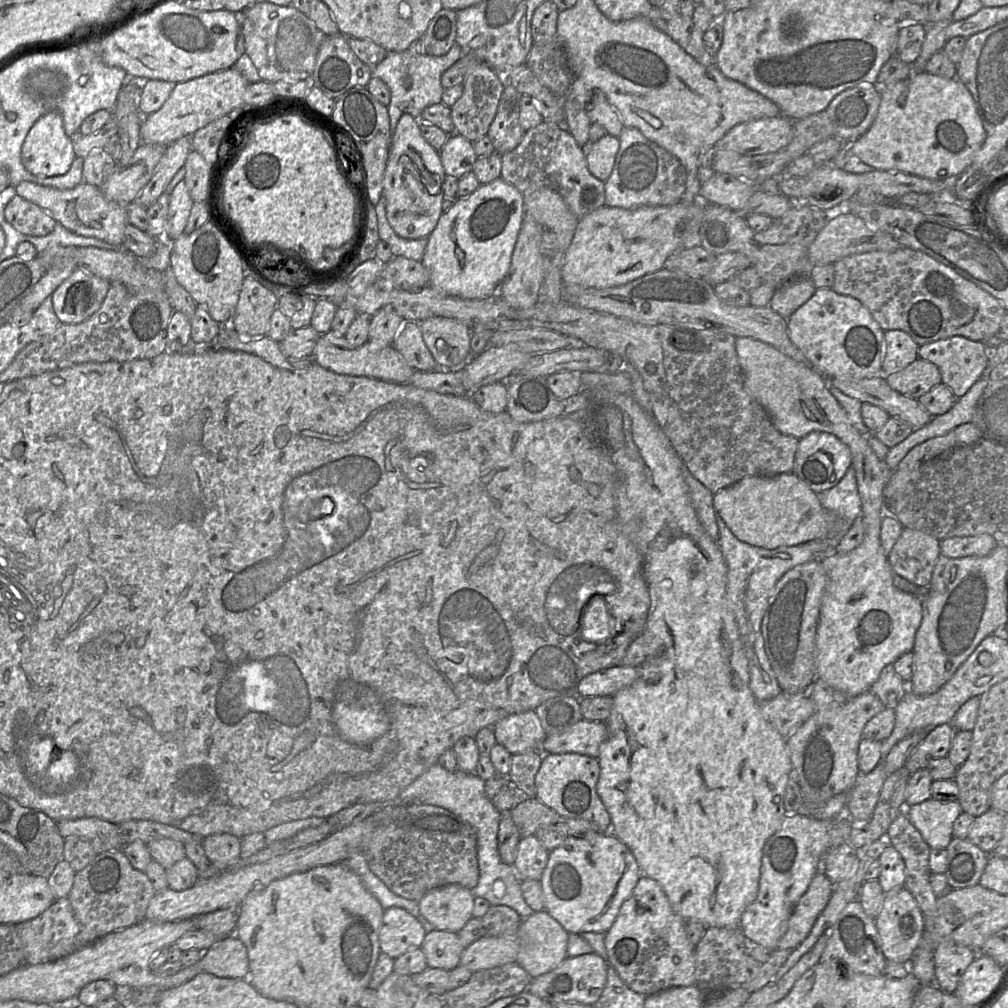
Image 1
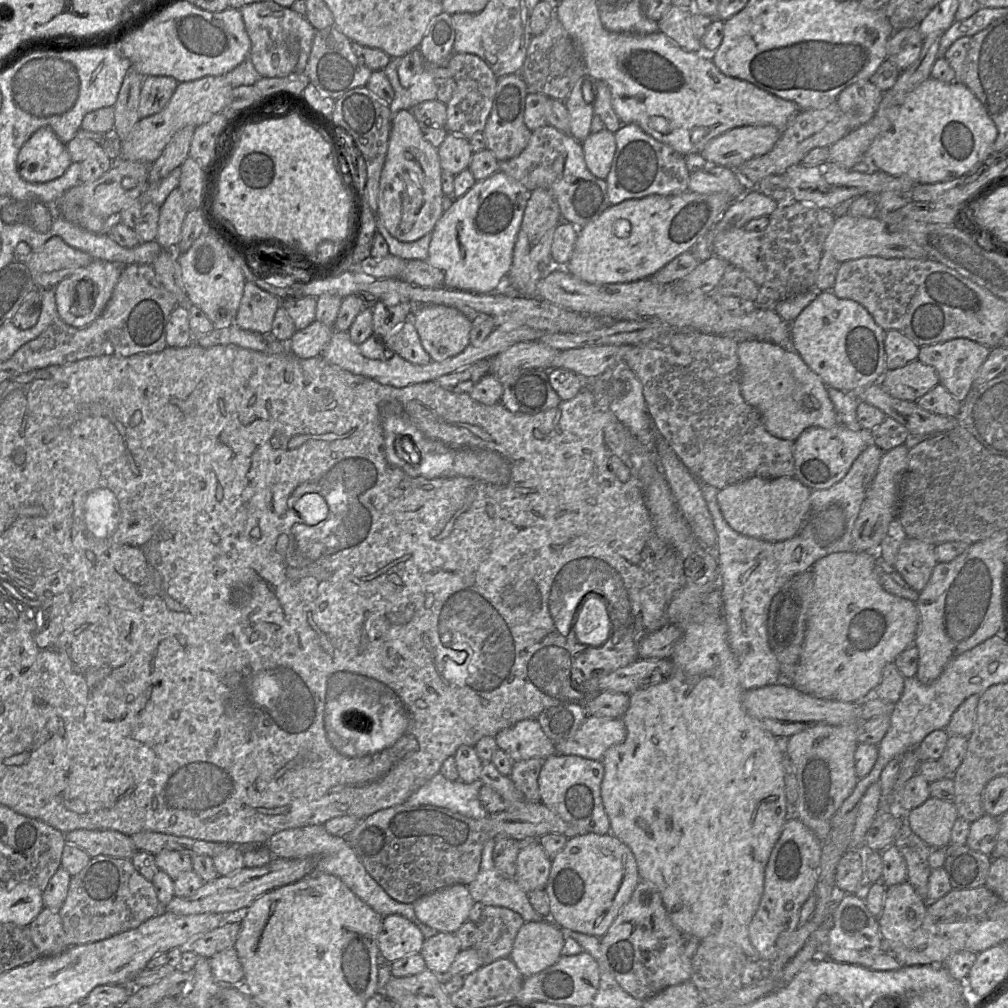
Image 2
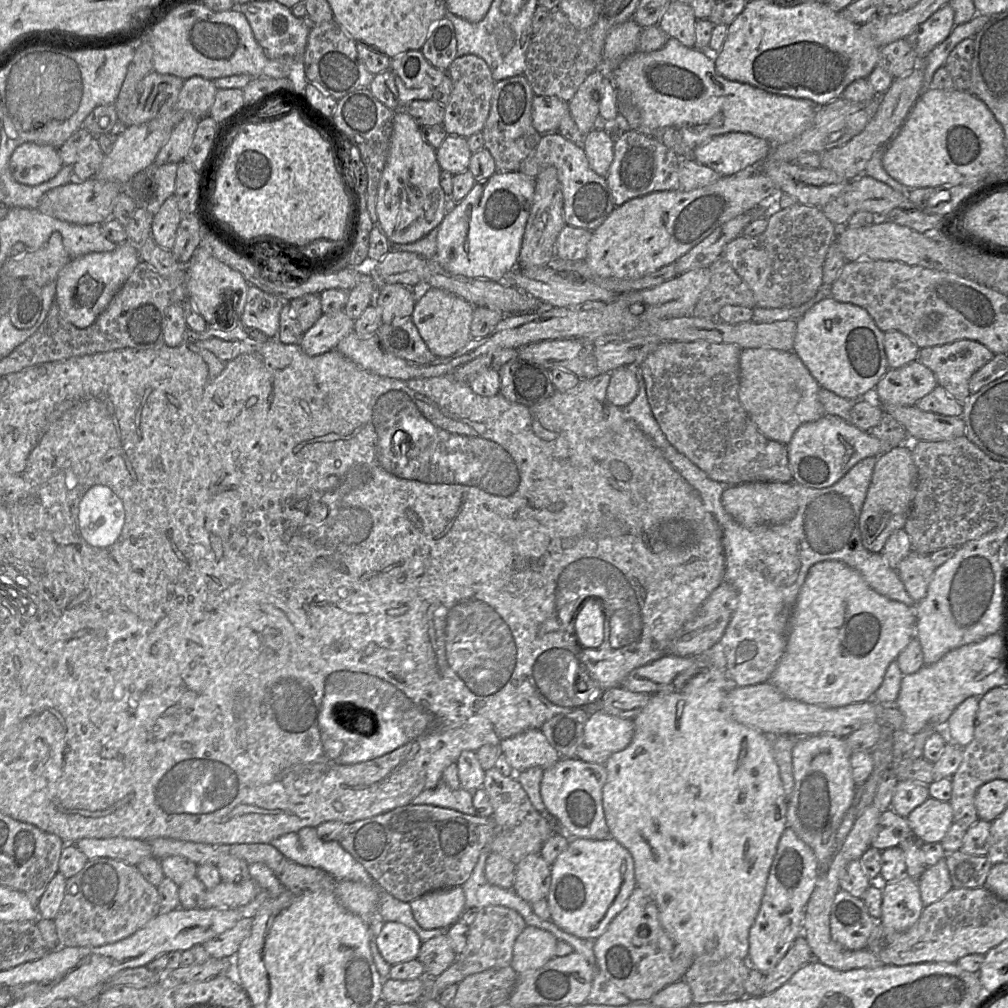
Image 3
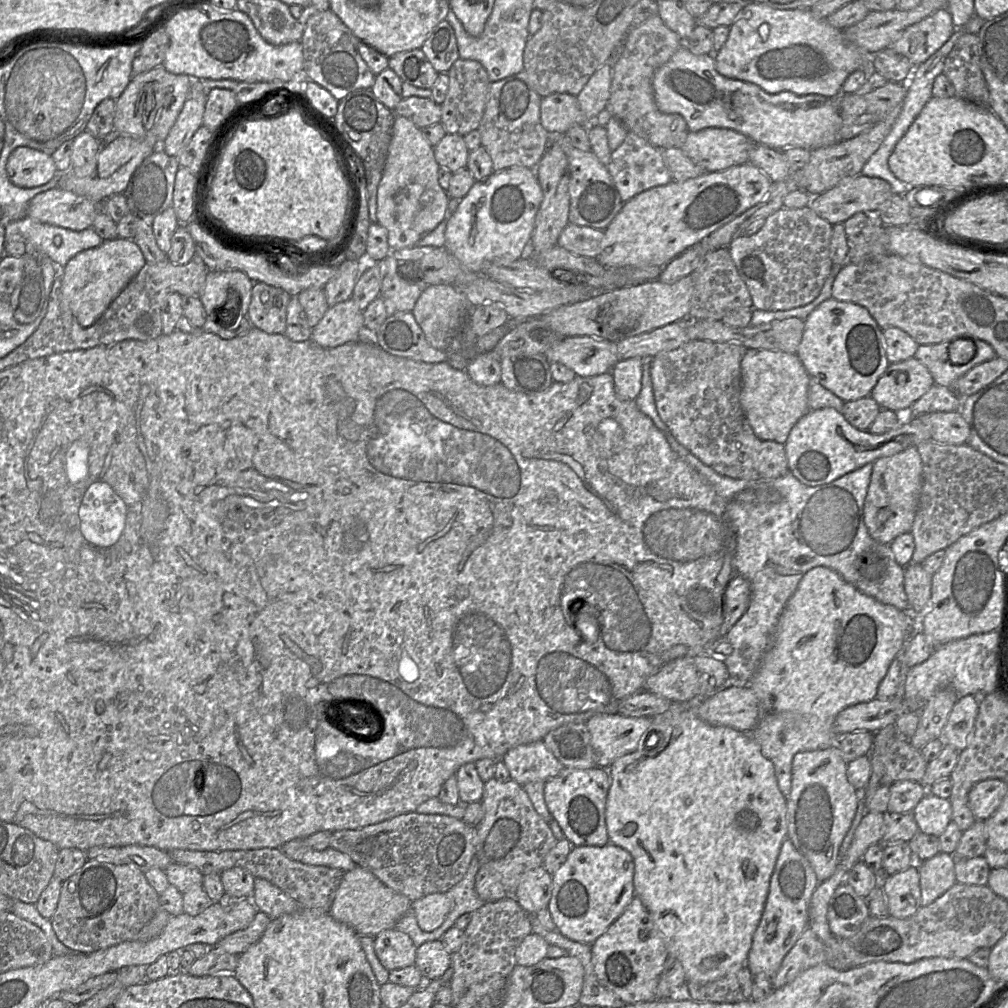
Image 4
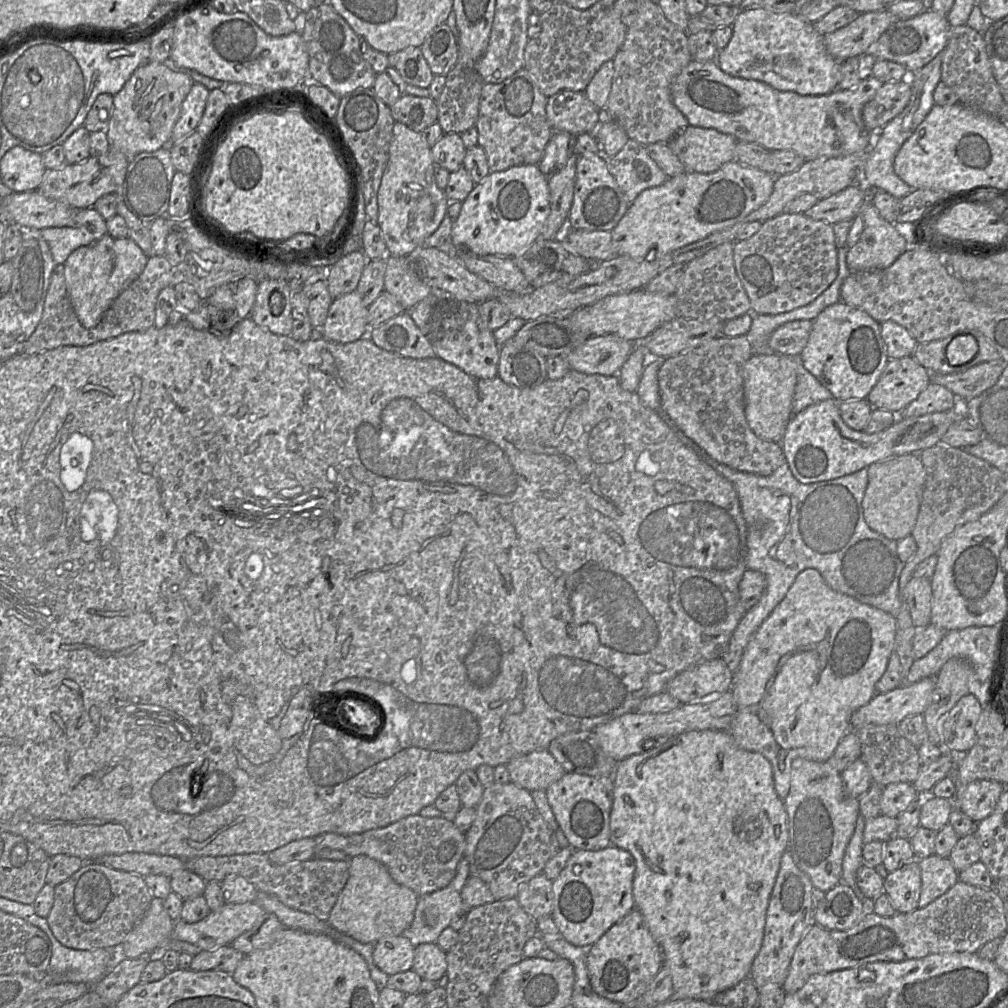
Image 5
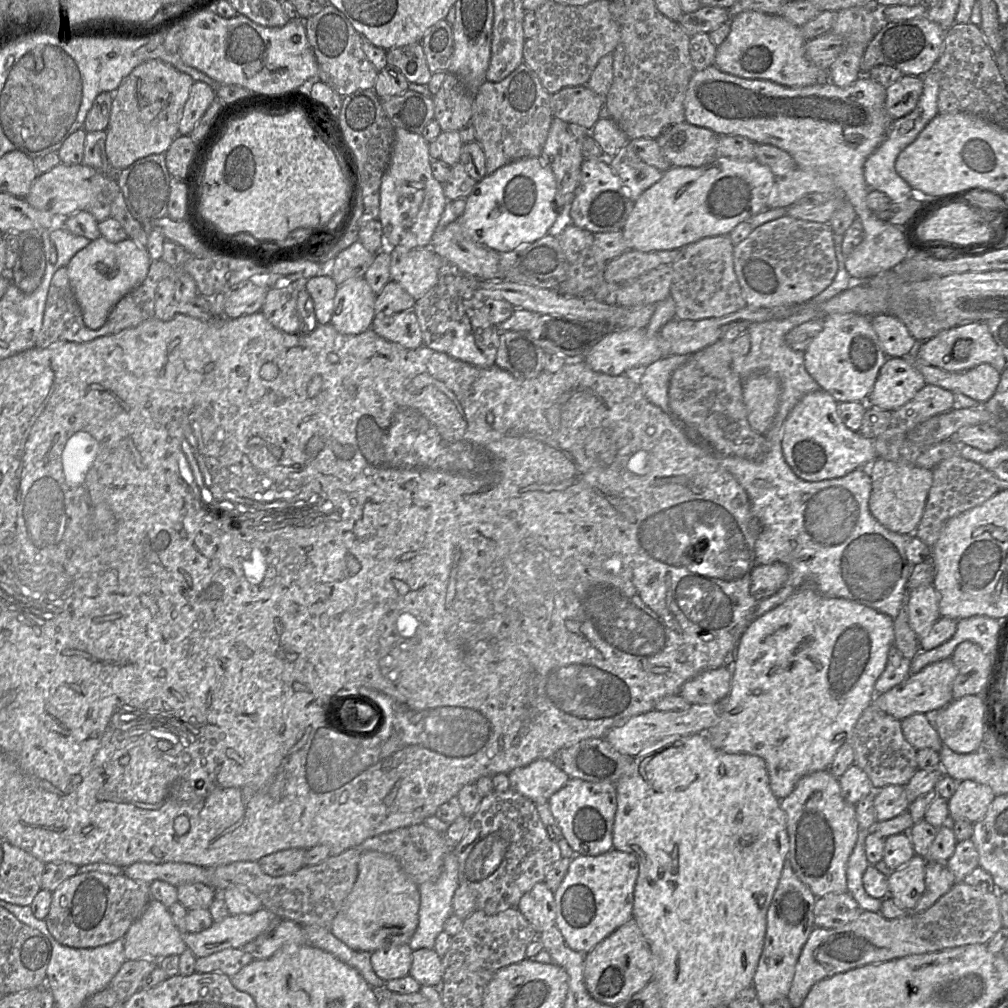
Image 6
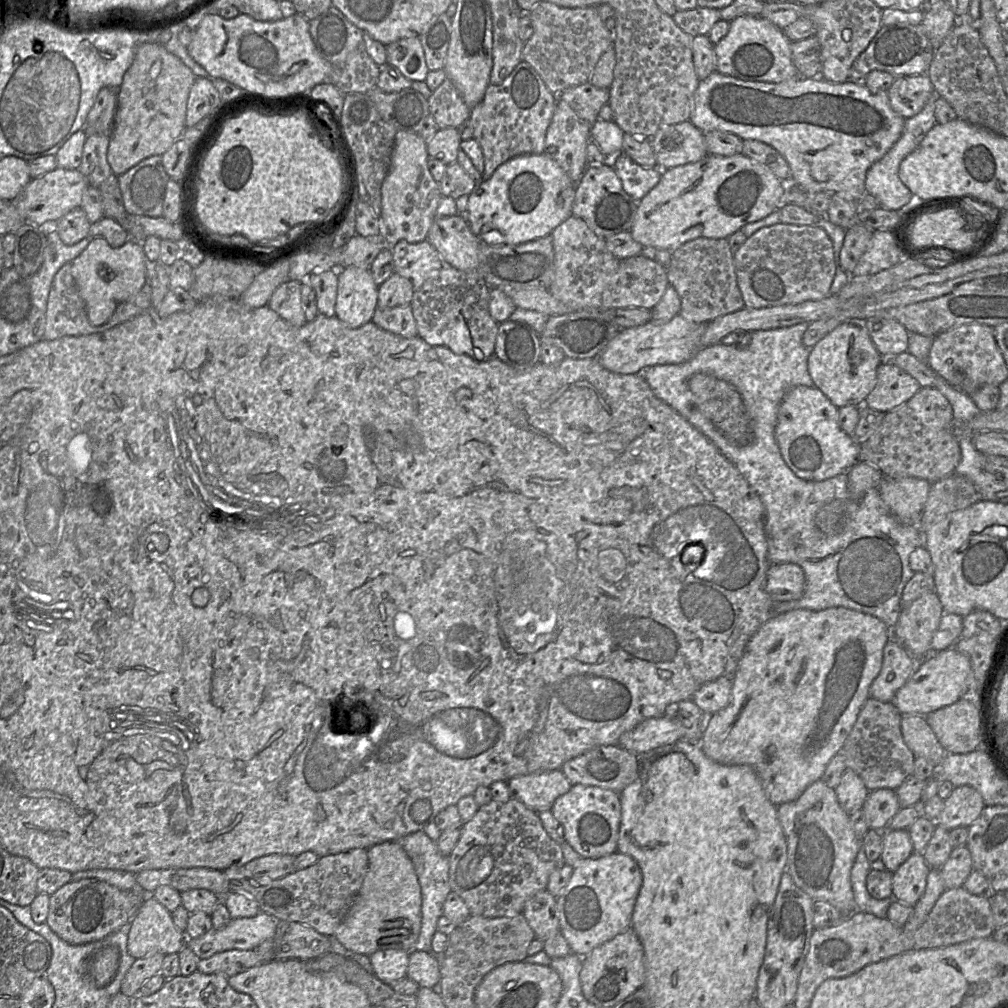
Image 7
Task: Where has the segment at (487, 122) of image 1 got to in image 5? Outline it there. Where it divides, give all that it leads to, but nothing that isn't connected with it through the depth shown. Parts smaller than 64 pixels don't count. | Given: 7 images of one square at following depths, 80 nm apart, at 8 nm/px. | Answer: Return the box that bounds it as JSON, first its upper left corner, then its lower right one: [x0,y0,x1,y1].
[436,63,484,133]

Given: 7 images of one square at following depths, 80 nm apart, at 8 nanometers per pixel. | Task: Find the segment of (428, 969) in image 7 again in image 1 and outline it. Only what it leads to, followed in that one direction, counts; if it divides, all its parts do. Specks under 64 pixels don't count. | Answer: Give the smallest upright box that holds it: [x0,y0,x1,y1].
[421,930,466,972]

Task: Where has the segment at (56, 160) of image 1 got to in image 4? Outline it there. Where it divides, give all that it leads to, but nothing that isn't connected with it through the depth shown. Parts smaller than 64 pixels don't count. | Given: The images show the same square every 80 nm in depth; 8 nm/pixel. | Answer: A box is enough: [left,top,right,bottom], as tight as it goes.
[6,146,59,188]

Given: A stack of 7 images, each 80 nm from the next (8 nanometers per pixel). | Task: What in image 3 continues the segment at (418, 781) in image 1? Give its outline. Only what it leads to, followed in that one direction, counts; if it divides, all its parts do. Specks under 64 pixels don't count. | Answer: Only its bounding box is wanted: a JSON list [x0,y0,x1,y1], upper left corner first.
[411,782,544,930]

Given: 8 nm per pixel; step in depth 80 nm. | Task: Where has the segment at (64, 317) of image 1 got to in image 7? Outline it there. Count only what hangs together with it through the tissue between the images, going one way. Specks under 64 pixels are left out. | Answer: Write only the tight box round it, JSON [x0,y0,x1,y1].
[71,237,147,326]

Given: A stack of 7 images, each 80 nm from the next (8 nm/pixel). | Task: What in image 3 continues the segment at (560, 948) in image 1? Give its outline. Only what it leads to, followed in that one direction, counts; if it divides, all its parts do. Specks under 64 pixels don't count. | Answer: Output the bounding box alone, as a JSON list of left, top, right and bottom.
[512,925,558,974]

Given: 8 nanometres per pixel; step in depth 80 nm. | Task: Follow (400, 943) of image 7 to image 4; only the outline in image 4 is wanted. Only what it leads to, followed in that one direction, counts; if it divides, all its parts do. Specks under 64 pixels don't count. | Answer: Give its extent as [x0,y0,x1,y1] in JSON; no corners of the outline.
[329,865,411,937]

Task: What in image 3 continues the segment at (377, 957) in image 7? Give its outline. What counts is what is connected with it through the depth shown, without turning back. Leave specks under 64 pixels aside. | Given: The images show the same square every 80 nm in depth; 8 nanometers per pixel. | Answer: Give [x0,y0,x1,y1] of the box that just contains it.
[372,921,422,965]

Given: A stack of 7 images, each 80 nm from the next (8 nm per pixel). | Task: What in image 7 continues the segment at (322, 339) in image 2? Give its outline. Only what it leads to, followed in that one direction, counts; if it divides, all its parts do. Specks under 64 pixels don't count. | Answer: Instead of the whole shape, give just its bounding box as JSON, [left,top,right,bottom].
[336,266,378,328]

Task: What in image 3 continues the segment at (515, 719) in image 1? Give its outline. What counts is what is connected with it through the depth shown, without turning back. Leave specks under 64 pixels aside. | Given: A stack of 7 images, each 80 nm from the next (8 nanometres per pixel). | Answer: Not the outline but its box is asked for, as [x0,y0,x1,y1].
[499,729,560,774]

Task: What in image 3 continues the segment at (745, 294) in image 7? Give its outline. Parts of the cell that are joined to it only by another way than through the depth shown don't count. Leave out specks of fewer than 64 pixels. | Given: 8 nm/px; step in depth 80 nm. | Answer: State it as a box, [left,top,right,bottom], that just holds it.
[721,203,837,308]

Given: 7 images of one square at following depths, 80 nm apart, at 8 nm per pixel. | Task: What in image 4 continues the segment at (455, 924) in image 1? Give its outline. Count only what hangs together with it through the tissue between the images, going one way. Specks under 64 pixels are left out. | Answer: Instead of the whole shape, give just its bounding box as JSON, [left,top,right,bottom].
[412,893,452,932]

